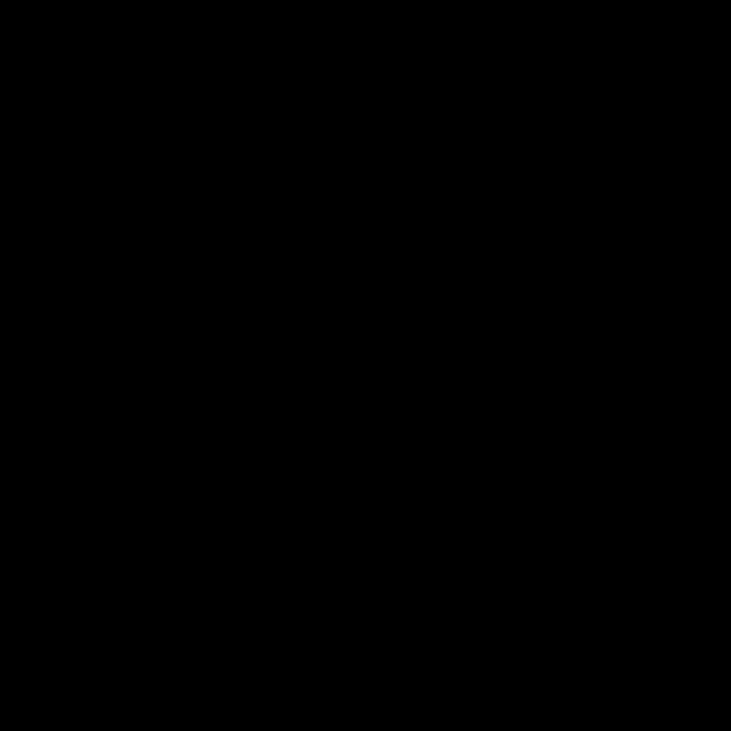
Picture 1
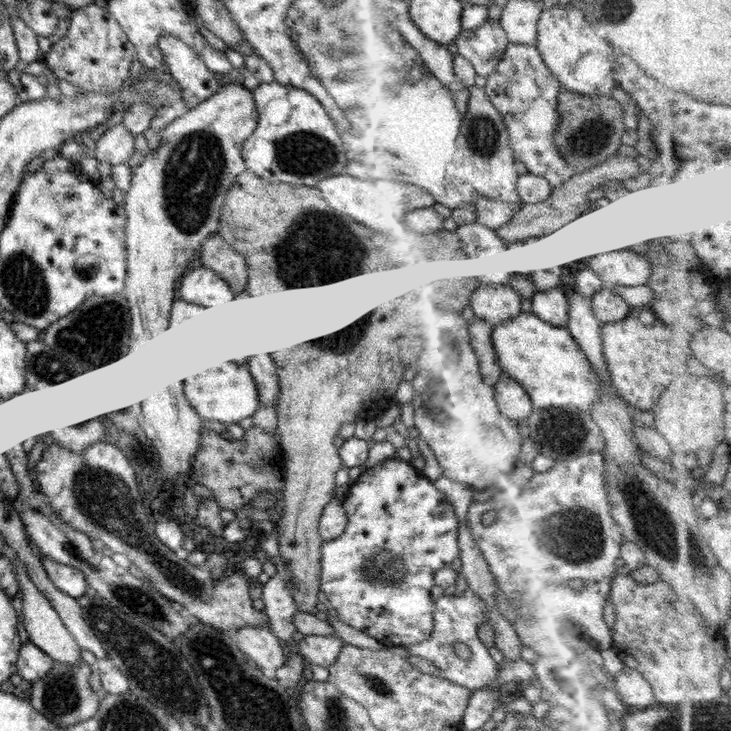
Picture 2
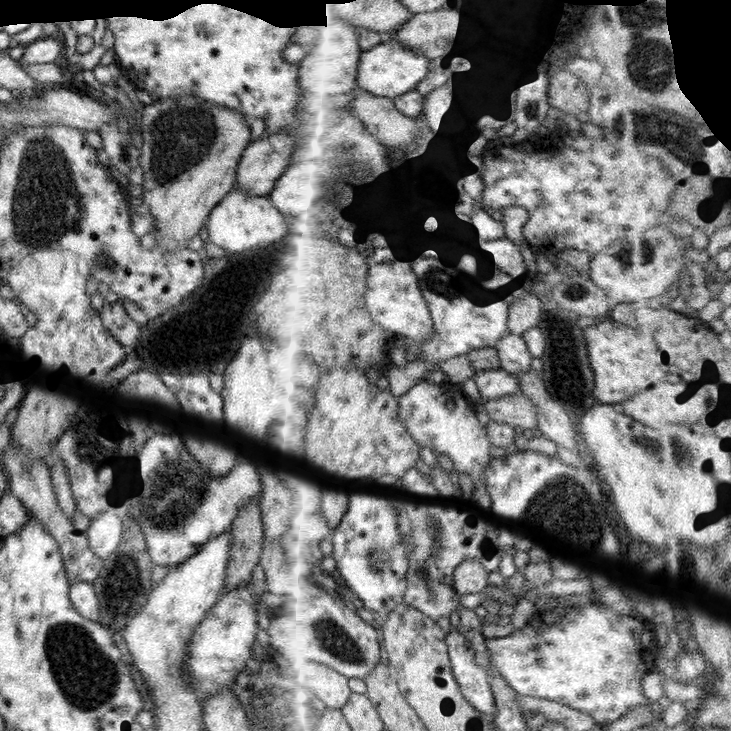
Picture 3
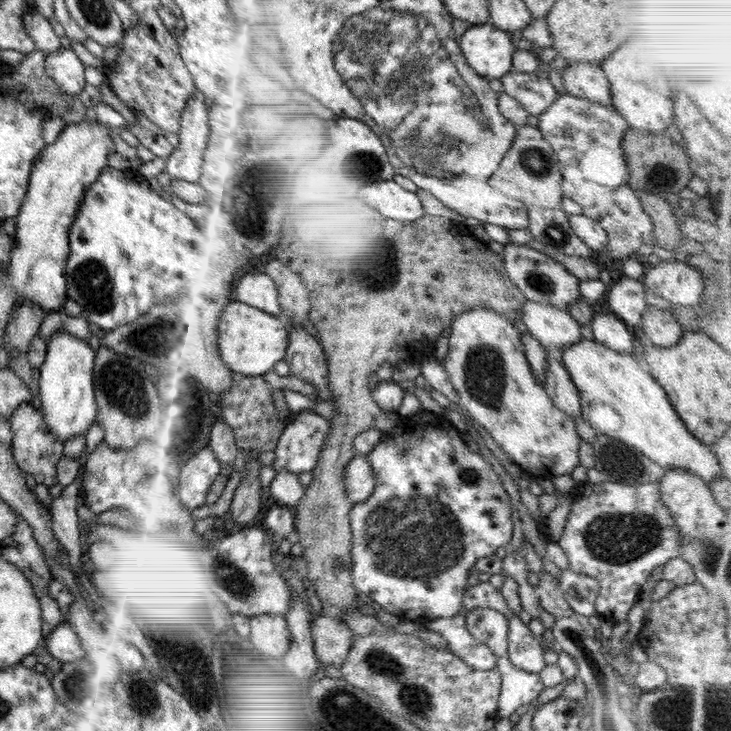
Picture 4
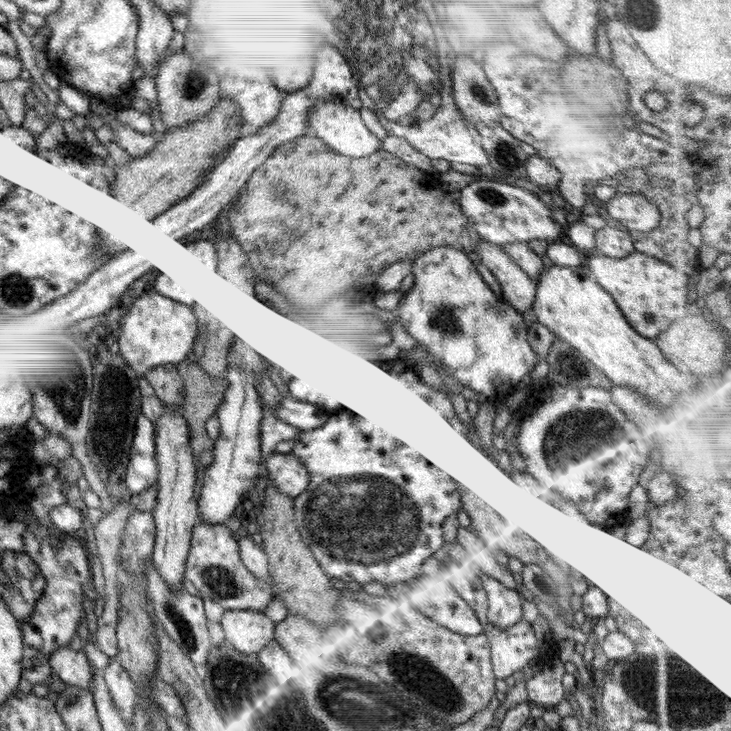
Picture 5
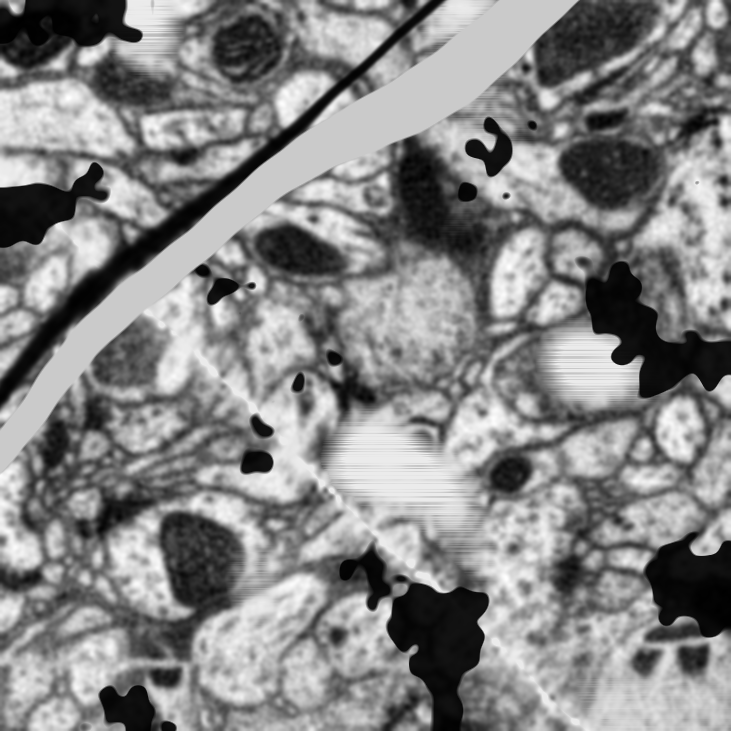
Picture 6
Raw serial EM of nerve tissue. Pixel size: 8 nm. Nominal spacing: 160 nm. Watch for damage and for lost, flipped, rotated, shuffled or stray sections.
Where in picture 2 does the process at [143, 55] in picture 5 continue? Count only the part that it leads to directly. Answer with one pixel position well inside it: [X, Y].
[116, 146]

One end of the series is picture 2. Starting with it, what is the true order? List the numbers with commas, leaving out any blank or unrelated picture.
2, 4, 5, 6, 3

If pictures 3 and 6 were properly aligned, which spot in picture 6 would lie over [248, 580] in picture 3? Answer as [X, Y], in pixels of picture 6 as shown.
[135, 195]

